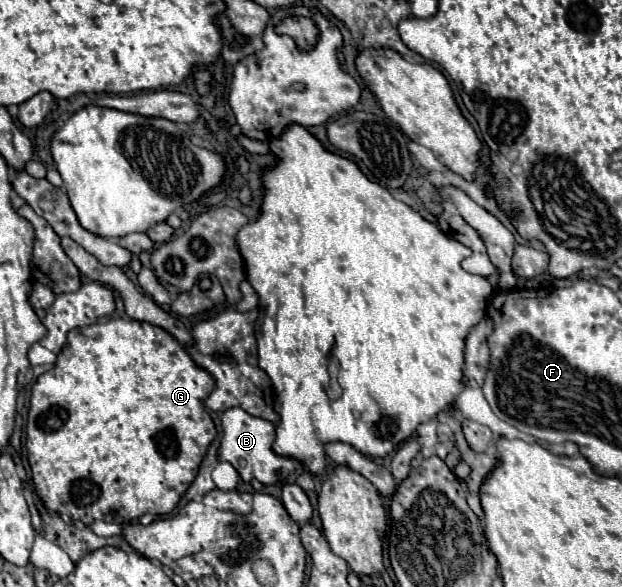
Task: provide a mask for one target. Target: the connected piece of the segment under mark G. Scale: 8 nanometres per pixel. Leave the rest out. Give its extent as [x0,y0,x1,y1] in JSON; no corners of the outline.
[25,319,217,525]

